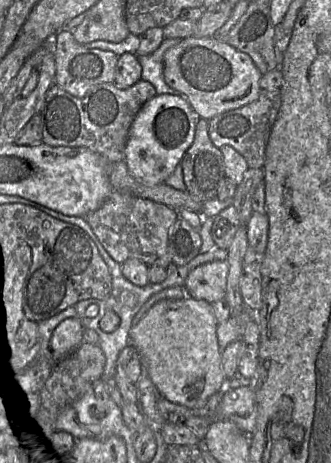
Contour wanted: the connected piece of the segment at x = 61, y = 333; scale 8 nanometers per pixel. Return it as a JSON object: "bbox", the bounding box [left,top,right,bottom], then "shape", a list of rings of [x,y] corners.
{"bbox":[49,318,83,362],"shape":[[[79,318],[63,320],[52,332],[49,349],[54,362],[72,353],[82,343],[83,327]]]}

